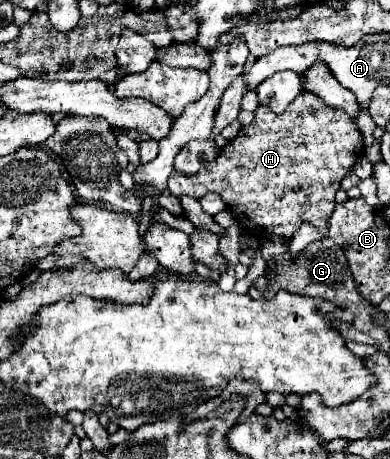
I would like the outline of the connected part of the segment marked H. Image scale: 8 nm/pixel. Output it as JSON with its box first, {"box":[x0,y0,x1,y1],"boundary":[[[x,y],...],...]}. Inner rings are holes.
{"box":[168,92,364,240],"boundary":[[[302,92],[282,114],[272,114],[258,106],[252,124],[240,128],[238,136],[220,148],[216,160],[202,166],[194,176],[182,178],[178,172],[170,174],[168,190],[174,196],[202,198],[206,192],[216,192],[226,202],[228,210],[238,218],[238,222],[254,236],[282,236],[286,240],[300,228],[302,222],[314,228],[326,228],[328,216],[334,212],[334,196],[340,188],[342,178],[352,170],[356,160],[364,154],[364,144],[356,120],[344,110],[326,106],[316,94]]]}

